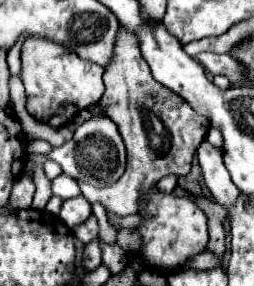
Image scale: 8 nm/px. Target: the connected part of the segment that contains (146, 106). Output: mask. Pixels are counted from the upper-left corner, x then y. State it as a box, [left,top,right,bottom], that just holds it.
[77,29,209,217]

